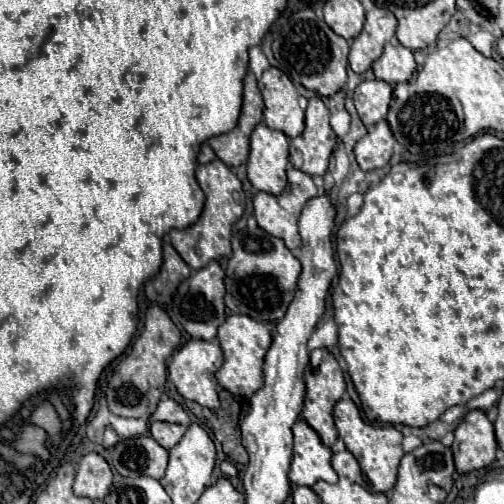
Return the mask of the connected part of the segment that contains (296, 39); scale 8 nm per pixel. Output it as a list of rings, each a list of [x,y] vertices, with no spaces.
[[[303,8],[291,14],[281,26],[279,36],[273,42],[273,54],[279,68],[305,88],[317,92],[319,96],[333,96],[347,82],[347,56],[349,44],[345,38],[337,36],[323,18],[317,18],[311,8]]]

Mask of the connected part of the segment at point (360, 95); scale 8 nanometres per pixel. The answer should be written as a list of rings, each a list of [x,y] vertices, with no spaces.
[[[371,80],[361,82],[355,88],[355,108],[359,112],[359,118],[367,128],[377,124],[387,116],[387,108],[391,102],[393,88],[385,84],[383,80]]]

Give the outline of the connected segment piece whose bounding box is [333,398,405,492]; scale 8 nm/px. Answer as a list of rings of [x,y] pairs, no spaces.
[[[341,398],[335,404],[333,416],[335,416],[335,426],[339,430],[339,436],[343,438],[347,450],[357,458],[363,474],[371,482],[371,488],[375,492],[389,492],[397,480],[399,460],[405,454],[401,448],[403,434],[399,430],[395,430],[393,426],[371,426],[371,424],[363,422],[361,412],[351,398]]]

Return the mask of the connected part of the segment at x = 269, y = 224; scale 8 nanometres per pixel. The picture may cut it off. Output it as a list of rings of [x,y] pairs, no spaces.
[[[291,166],[287,170],[287,178],[289,178],[289,188],[281,196],[273,196],[273,194],[267,194],[267,192],[257,192],[255,198],[253,198],[253,204],[255,204],[255,218],[257,218],[259,226],[263,230],[267,230],[269,234],[281,238],[289,250],[295,250],[295,248],[301,246],[301,236],[297,232],[299,214],[301,214],[305,202],[317,194],[317,186],[313,184],[309,174],[305,174],[297,168],[291,168]]]

